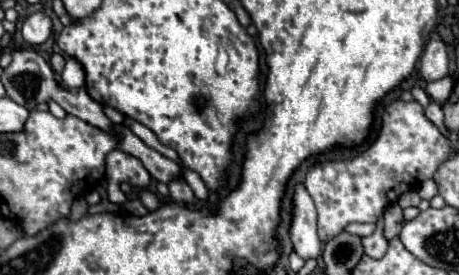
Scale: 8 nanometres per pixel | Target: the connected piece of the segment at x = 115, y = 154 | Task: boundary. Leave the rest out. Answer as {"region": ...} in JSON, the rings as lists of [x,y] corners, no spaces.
{"region":[[[112,150],[106,158],[106,178],[108,178],[108,200],[114,204],[124,204],[126,196],[118,188],[120,182],[128,182],[136,188],[146,188],[152,182],[150,172],[142,166],[136,156],[122,150]]]}

